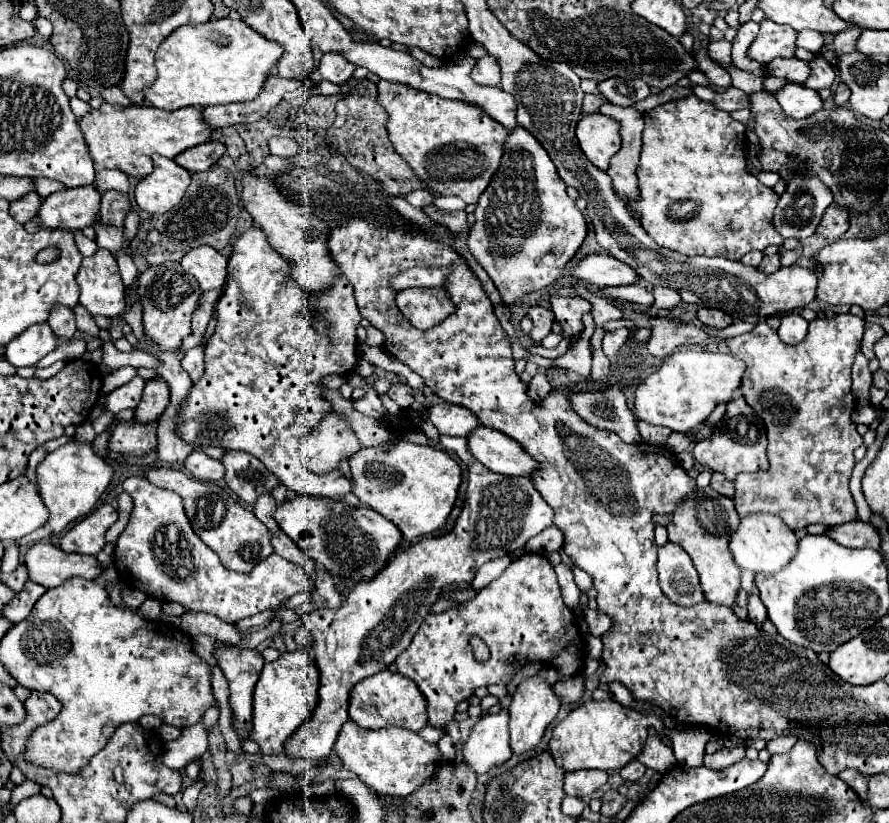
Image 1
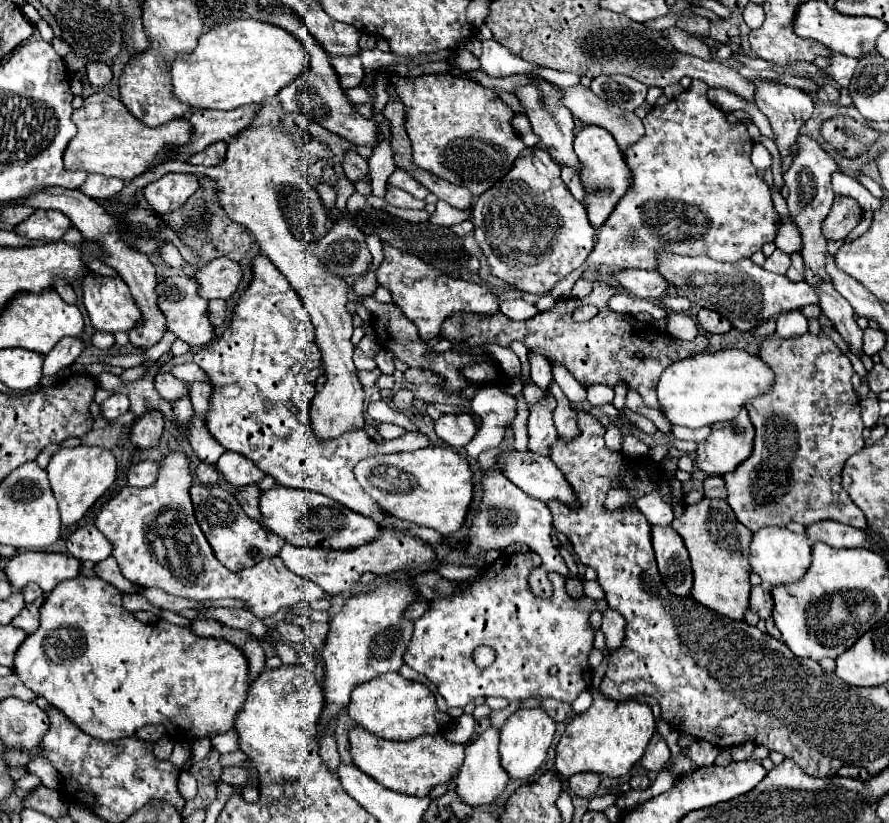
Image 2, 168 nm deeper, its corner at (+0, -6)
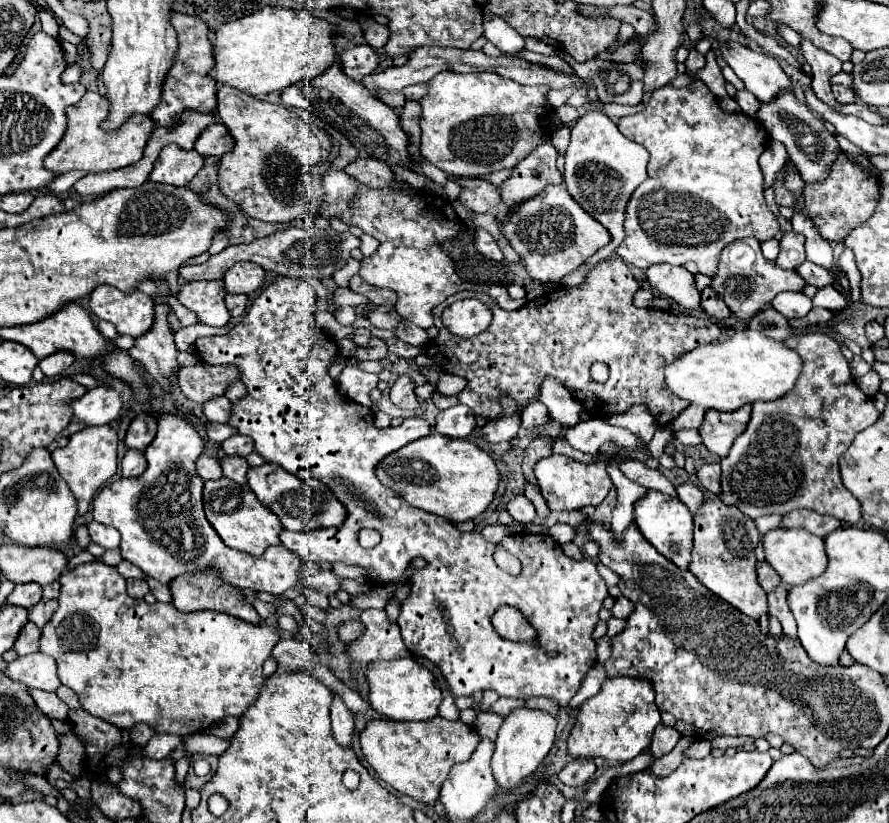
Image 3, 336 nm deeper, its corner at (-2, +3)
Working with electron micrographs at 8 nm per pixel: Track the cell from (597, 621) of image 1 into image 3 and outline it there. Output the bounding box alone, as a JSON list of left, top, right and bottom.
[611,596,635,618]

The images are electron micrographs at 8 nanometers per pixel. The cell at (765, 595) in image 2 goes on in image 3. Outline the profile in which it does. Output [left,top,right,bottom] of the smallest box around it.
[757,560,781,592]

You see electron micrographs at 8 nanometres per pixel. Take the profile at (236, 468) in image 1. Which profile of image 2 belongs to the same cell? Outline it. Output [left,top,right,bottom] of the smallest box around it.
[217,451,265,489]

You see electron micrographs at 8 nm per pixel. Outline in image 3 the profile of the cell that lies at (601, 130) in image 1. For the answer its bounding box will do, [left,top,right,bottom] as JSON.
[561,112,649,288]

